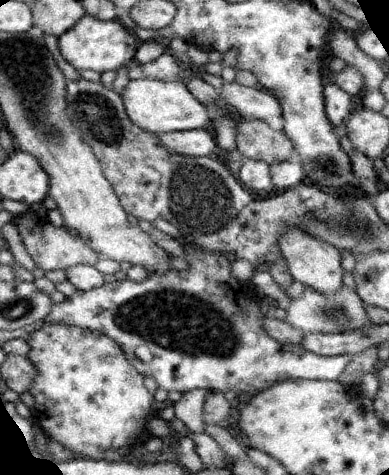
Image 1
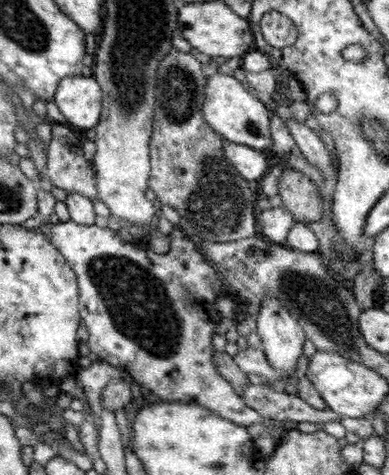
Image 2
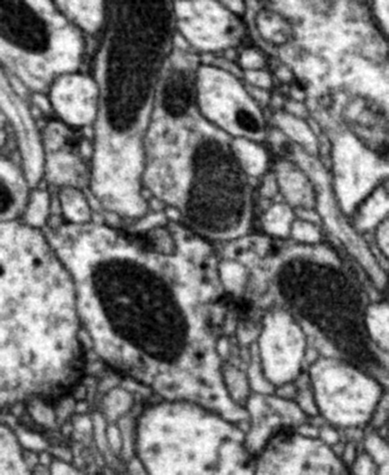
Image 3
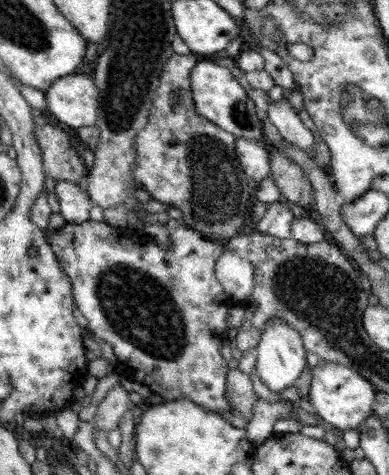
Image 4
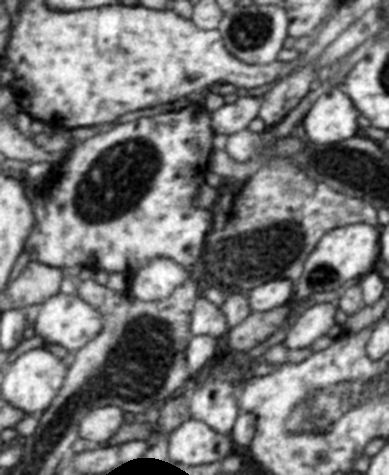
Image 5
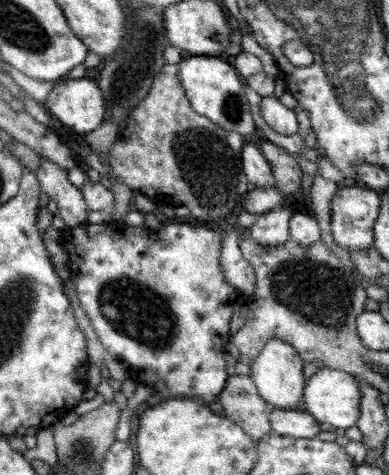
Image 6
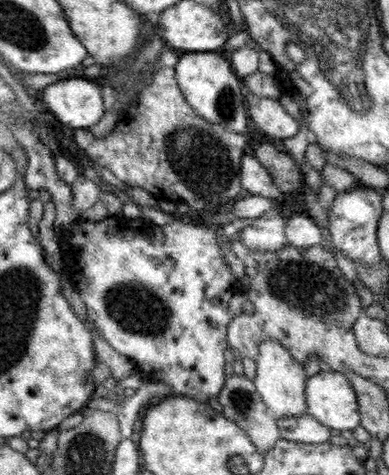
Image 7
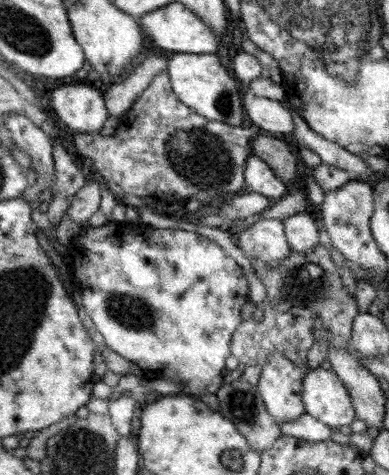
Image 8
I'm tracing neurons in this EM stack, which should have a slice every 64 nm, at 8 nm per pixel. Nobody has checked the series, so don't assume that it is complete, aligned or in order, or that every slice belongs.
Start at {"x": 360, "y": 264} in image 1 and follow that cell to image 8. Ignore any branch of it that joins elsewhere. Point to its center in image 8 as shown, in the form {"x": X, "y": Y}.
{"x": 324, "y": 399}

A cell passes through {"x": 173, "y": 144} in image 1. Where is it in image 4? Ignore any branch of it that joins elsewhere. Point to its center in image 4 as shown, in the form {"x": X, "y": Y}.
{"x": 253, "y": 159}

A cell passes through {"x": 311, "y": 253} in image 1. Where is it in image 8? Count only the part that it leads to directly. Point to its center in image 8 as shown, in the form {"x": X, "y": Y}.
{"x": 280, "y": 385}

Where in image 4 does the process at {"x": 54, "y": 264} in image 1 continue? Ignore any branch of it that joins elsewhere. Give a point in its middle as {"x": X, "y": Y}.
{"x": 60, "y": 161}

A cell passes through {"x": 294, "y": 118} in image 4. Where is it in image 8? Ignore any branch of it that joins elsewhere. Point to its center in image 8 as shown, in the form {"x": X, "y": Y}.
{"x": 272, "y": 116}

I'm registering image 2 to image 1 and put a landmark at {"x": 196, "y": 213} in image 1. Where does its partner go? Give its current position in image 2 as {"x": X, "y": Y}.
{"x": 205, "y": 219}

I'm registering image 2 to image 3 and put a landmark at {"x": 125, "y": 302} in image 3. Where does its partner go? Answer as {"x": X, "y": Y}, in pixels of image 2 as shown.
{"x": 122, "y": 298}

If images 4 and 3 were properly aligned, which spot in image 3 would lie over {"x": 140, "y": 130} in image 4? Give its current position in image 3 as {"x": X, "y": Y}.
{"x": 140, "y": 130}

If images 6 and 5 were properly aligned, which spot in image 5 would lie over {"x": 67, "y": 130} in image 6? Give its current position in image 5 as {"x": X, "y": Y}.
{"x": 304, "y": 111}

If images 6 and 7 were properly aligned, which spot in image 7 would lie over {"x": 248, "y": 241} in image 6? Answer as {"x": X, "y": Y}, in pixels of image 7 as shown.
{"x": 242, "y": 239}

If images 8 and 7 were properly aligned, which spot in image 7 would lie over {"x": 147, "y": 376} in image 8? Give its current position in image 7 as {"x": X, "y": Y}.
{"x": 151, "y": 376}

